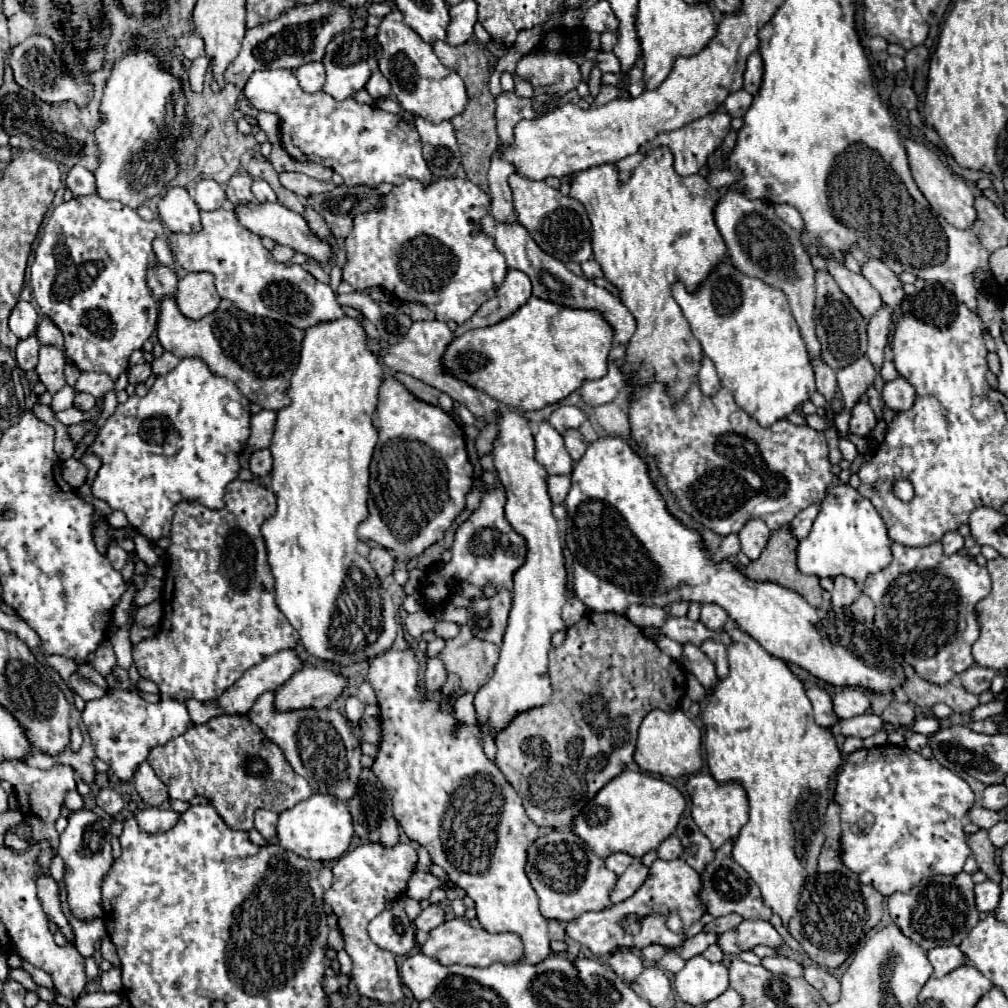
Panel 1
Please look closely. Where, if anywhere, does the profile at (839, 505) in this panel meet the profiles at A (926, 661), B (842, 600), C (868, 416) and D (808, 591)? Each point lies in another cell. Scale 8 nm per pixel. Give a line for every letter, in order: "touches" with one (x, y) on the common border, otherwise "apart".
A: touches (881, 569)
B: touches (849, 577)
C: apart
D: touches (798, 566)

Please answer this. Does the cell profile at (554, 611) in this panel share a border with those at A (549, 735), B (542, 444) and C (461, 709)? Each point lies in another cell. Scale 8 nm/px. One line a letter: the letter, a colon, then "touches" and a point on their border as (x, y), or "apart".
A: touches (536, 706)
B: touches (537, 459)
C: touches (474, 706)

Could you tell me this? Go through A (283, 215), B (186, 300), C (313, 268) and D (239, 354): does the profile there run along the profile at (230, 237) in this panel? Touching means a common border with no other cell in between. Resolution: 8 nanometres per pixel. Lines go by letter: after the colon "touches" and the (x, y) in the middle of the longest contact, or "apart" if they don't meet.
A: touches (243, 225)
B: touches (213, 280)
C: touches (314, 276)
D: touches (265, 317)

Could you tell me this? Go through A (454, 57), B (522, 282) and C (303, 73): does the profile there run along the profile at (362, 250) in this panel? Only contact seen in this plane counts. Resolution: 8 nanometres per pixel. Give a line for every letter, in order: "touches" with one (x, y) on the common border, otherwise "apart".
A: touches (475, 184)
B: touches (487, 299)
C: apart

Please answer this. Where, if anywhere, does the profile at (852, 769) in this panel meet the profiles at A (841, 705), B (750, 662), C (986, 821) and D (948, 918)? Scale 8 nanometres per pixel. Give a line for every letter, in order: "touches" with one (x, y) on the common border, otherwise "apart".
A: apart
B: touches (835, 777)
C: touches (968, 811)
D: touches (923, 879)

